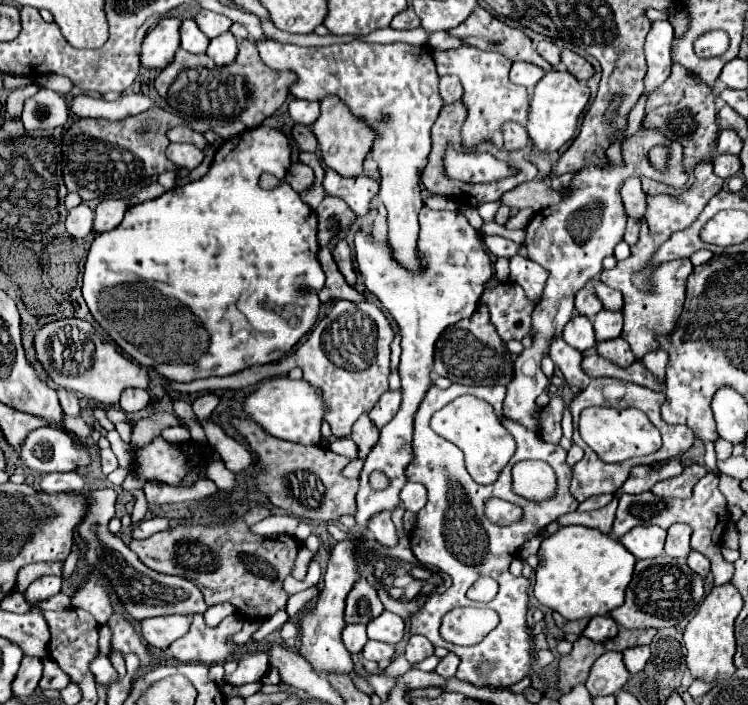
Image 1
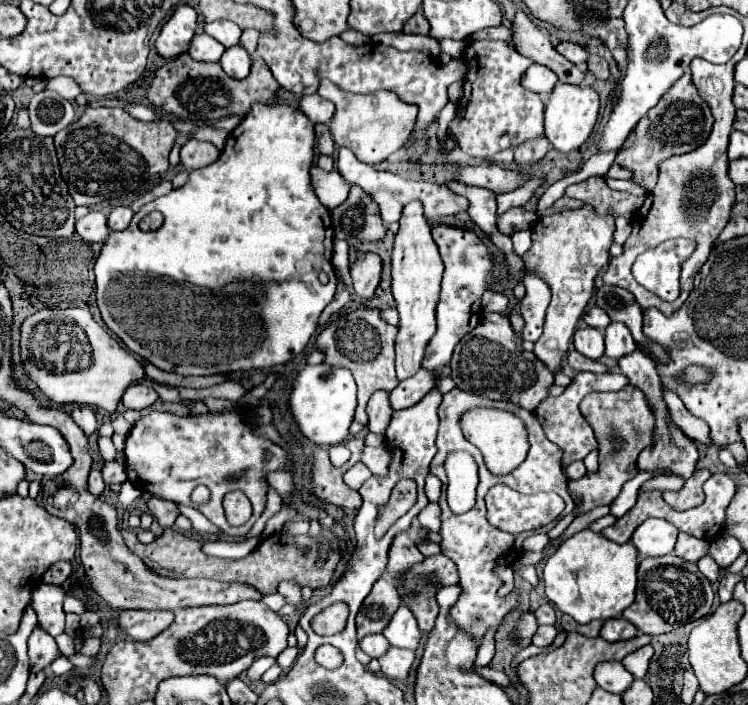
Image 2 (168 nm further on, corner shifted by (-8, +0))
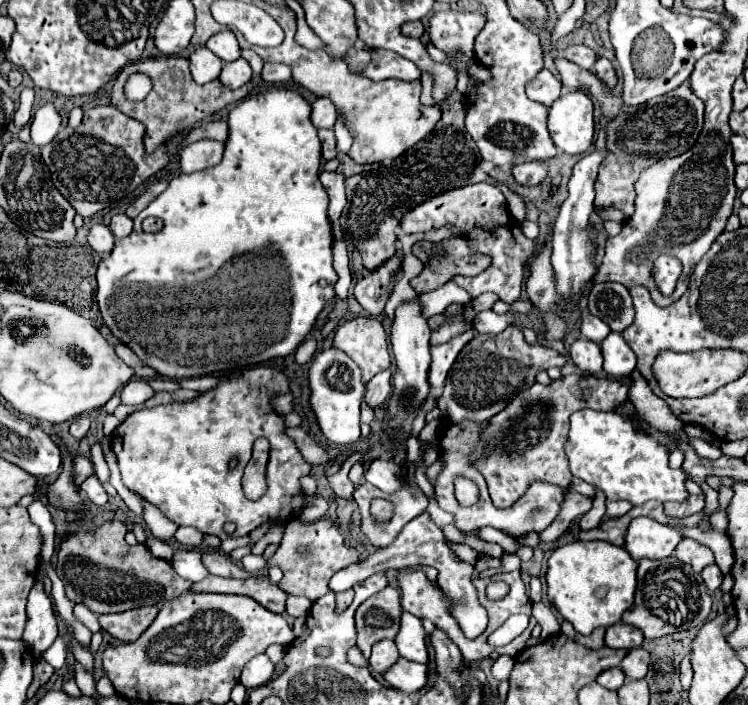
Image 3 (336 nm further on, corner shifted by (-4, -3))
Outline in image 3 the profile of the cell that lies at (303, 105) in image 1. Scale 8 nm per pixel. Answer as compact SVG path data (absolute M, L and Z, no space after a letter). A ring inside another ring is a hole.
M320 97L320 99L316 99L312 103L310 119L312 119L312 125L316 129L320 129L320 127L330 129L336 123L336 119L338 119L338 111L336 111L336 107L334 107L334 103L330 99Z

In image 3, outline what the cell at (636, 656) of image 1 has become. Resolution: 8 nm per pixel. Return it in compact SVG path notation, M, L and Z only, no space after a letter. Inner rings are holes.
M632 649L620 663L620 669L626 673L628 679L644 679L648 671L648 661L650 653L646 649Z

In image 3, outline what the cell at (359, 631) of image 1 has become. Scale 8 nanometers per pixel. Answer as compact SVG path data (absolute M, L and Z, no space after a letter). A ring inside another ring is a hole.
M380 641L376 643L376 647L372 647L372 655L370 655L370 667L376 673L384 673L388 667L392 667L392 663L396 663L398 659L398 649L394 645L394 641Z

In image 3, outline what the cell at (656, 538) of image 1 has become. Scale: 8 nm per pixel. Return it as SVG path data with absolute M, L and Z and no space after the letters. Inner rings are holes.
M648 517L632 519L628 533L626 533L626 549L634 561L646 559L664 559L672 555L676 545L680 543L682 535L662 523L656 523Z

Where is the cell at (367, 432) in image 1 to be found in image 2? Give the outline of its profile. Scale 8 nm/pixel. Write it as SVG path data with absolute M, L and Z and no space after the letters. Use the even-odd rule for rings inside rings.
M378 390L368 400L368 430L384 434L384 428L392 416L392 406L386 390Z

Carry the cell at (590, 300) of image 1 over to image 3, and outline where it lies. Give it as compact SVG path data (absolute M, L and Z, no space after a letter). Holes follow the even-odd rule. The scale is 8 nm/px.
M584 315L582 317L582 335L594 343L602 343L604 337L610 333L610 327L606 323L602 323L602 319L594 317L594 315Z

